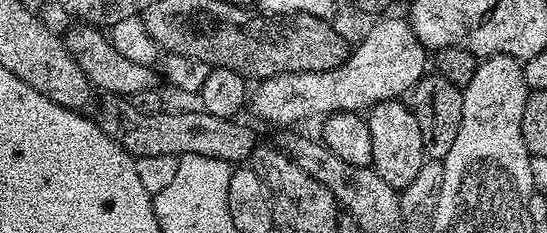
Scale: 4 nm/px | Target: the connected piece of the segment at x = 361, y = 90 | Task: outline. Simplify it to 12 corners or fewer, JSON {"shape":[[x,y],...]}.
{"shape":[[382,17],[335,71],[263,79],[252,111],[298,123],[413,92],[428,51]]}

